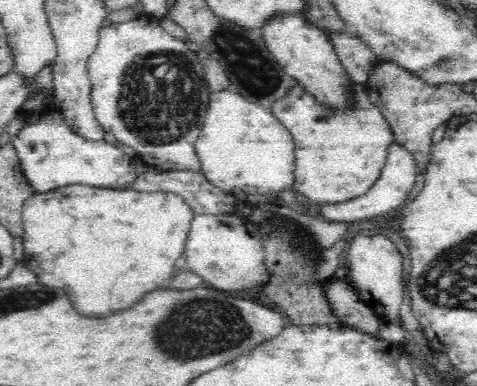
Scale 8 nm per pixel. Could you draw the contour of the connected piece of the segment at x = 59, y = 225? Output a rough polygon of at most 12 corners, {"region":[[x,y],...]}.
{"region":[[68,185],[23,205],[37,283],[83,317],[171,279],[176,193]]}

